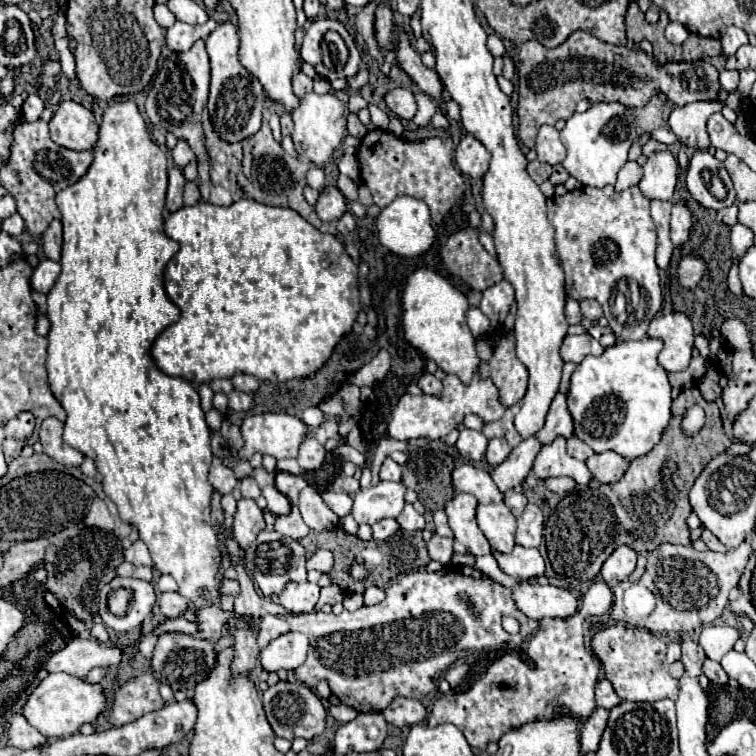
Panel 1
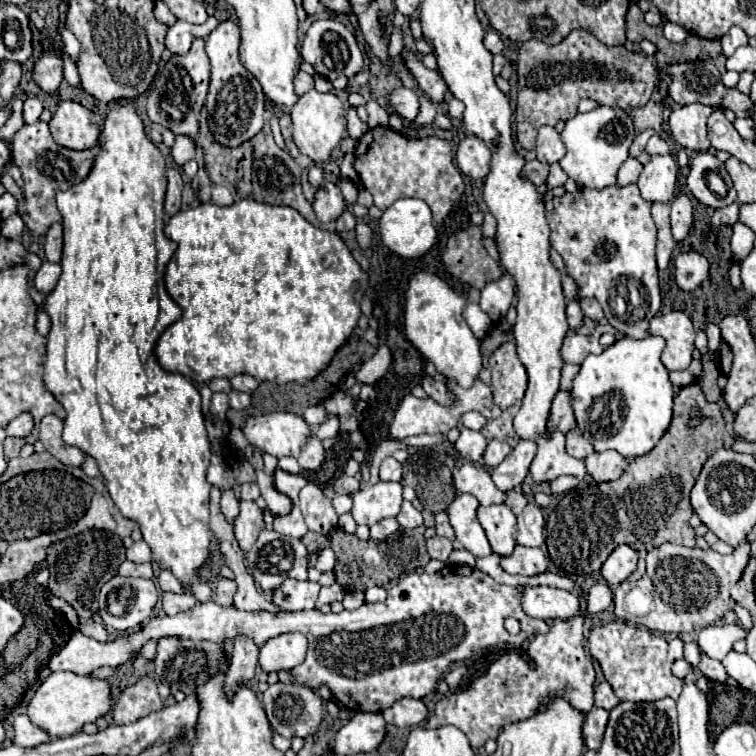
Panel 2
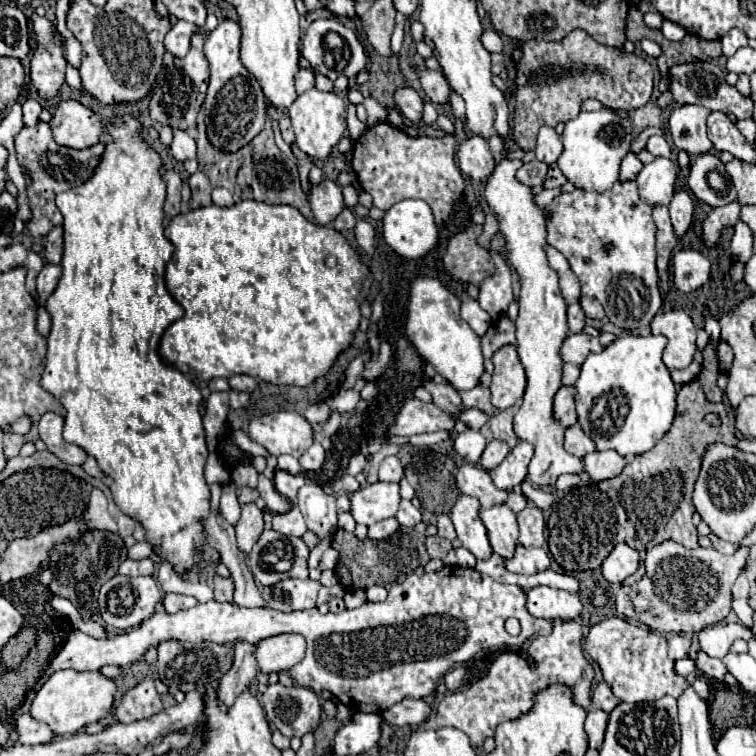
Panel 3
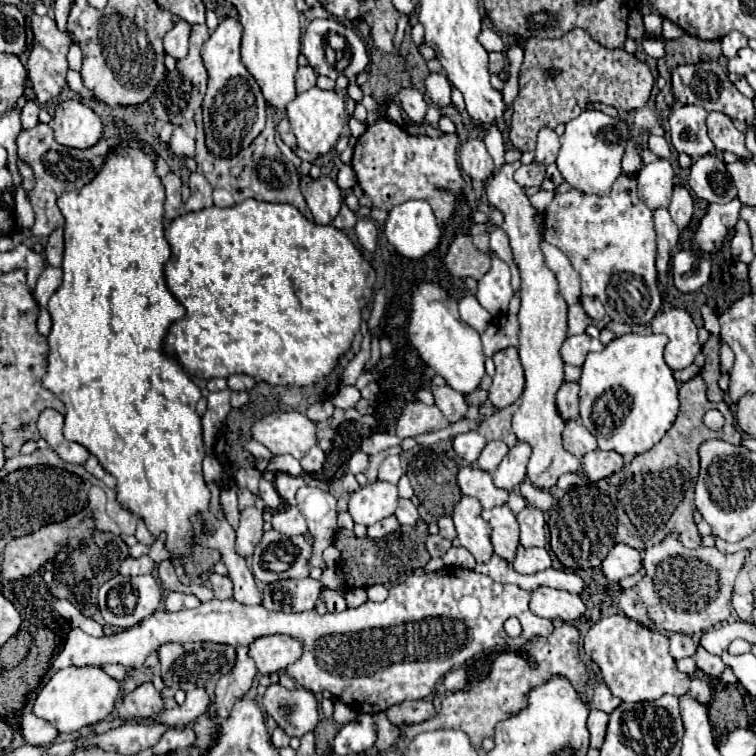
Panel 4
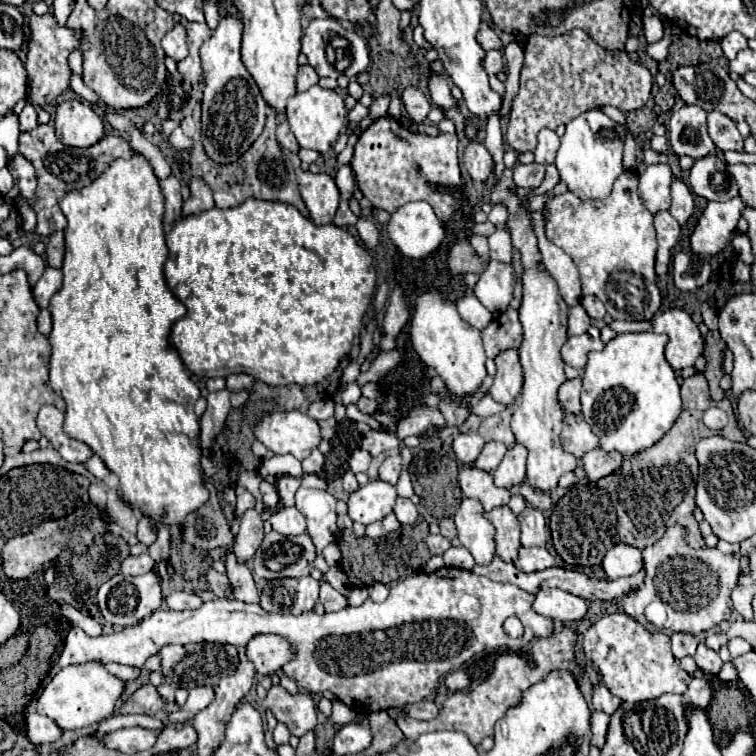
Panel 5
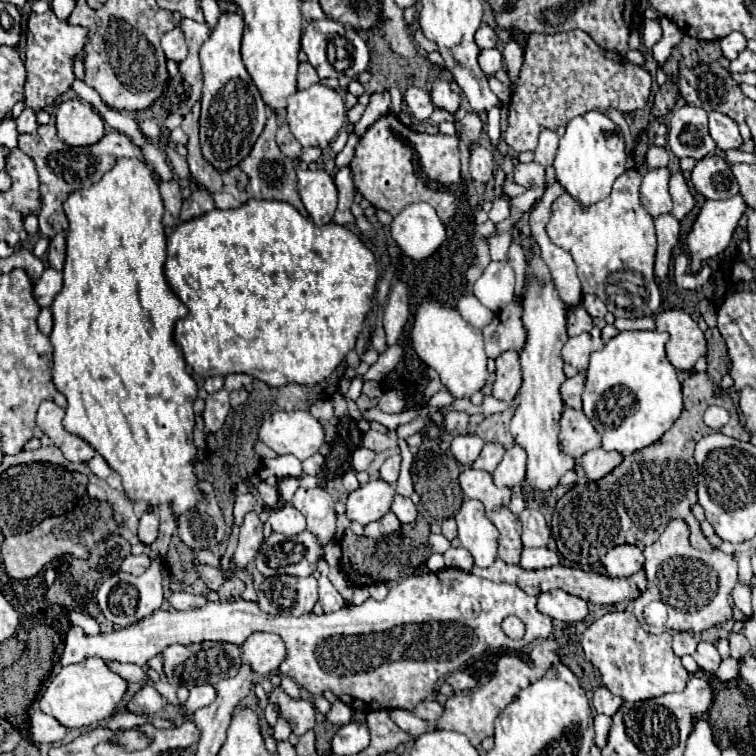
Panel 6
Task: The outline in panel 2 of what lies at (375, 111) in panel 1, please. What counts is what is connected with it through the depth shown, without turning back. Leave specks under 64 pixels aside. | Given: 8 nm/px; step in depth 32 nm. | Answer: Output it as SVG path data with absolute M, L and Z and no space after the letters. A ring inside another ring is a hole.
M368 100L366 102L366 110L368 110L368 127L388 126L389 114L376 101Z

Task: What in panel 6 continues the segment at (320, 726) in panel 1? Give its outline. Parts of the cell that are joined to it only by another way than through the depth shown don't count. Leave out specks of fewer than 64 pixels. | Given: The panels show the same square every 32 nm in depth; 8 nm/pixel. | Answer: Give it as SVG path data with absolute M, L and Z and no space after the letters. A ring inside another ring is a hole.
M274 688L268 702L278 702L282 708L282 718L286 718L292 724L292 732L296 736L302 736L316 724L316 710L312 702L308 700L292 700L288 698L282 688Z

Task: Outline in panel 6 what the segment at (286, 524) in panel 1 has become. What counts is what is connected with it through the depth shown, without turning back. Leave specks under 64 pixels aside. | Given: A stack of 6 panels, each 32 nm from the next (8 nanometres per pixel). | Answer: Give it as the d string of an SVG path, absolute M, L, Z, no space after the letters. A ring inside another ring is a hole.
M286 504L286 506L278 508L278 510L272 510L268 522L270 522L274 532L286 534L286 536L296 536L302 530L306 530L304 514L300 510L296 510L292 504Z

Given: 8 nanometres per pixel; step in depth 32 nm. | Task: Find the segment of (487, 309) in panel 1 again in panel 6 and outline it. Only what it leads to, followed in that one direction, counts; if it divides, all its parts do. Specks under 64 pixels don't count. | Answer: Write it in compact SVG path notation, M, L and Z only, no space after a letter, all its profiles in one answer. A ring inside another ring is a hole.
M490 262L484 274L474 282L476 298L490 308L500 312L514 300L514 270L508 262Z

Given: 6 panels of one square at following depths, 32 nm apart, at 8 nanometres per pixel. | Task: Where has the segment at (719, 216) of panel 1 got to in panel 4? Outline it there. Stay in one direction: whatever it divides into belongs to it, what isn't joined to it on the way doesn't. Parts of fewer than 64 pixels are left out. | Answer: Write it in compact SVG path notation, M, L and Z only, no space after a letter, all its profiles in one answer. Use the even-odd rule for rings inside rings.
M734 198L726 204L710 204L694 234L694 240L692 240L694 246L696 248L722 246L728 232L736 226L736 222L740 218L740 208L742 208L742 202L738 198Z

